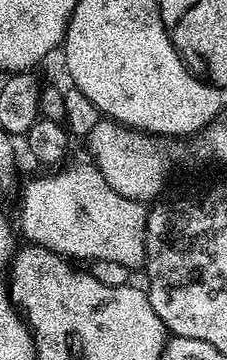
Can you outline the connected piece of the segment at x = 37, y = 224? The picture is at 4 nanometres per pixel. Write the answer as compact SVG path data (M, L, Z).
M95 169L89 171L64 171L61 175L48 175L45 179L36 179L24 191L24 196L20 199L20 227L18 223L18 231L25 235L29 244L37 247L45 247L47 251L53 251L56 255L62 255L69 260L85 259L91 261L93 259L101 259L102 261L118 261L118 265L126 265L129 269L136 269L144 262L144 230L146 229L146 221L148 220L149 208L145 204L127 199L110 189L110 185L106 185L106 181L102 177L102 173Z

